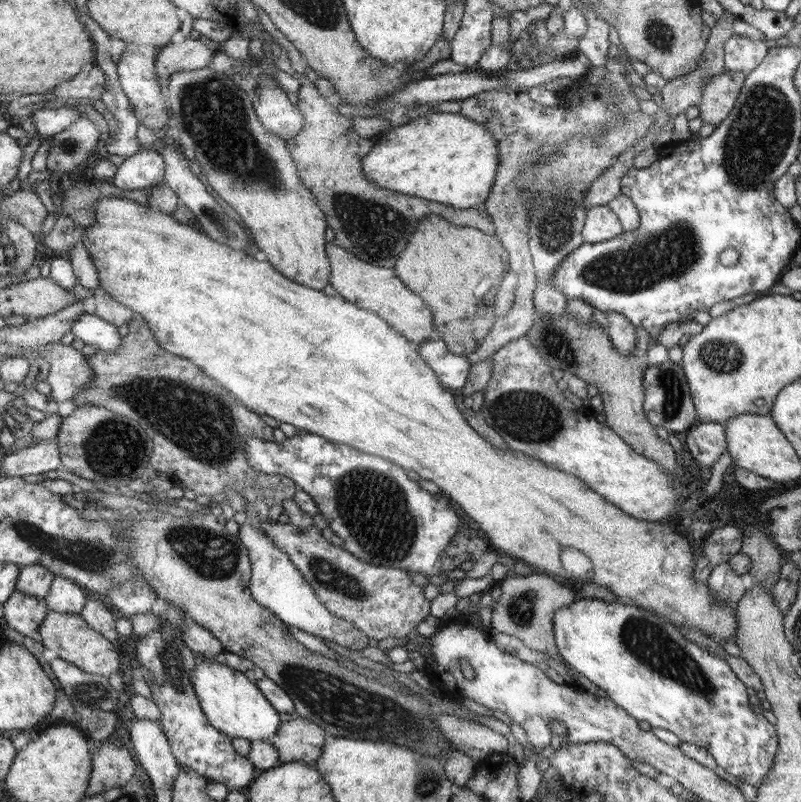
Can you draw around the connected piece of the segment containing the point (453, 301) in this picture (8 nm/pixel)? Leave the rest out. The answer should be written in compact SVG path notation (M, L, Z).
M430 214L423 220L422 226L418 226L418 230L414 232L414 238L410 238L410 246L406 248L406 254L398 258L400 262L398 266L393 266L393 269L402 280L410 282L408 286L410 290L418 290L418 294L422 294L421 297L432 307L438 338L448 344L449 350L454 354L469 356L472 352L476 352L476 348L488 336L498 317L496 296L505 274L511 268L509 251L505 249L501 239L477 228L456 226L436 214Z

